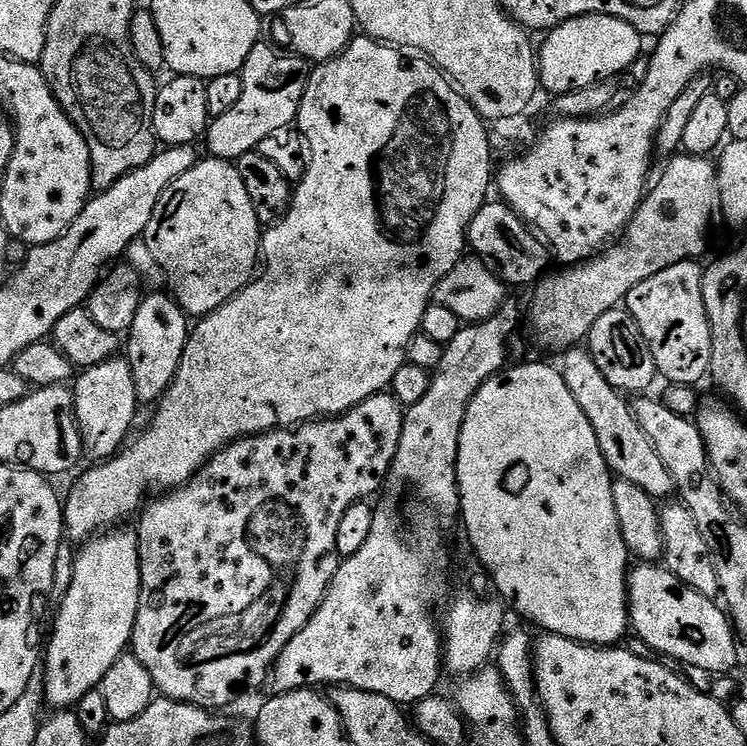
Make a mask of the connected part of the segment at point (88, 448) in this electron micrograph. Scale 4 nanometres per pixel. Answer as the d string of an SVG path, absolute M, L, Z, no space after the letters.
M127 359L107 360L102 362L102 366L90 366L83 369L75 377L74 395L76 421L80 427L84 456L92 459L92 462L112 459L125 447L129 439L128 431L136 420L136 408L138 409L134 374L130 370Z

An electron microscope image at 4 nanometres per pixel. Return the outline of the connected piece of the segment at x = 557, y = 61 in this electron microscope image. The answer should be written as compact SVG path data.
M595 12L592 16L579 16L573 20L562 22L543 37L544 45L538 48L538 63L540 65L540 86L546 93L563 94L585 88L591 84L598 84L602 80L609 80L614 74L629 68L633 62L641 59L640 43L642 37L630 22L622 22L622 18L604 16Z

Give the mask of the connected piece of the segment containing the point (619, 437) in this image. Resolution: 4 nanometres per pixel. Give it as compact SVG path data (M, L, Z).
M587 347L569 348L563 356L562 371L566 386L570 394L574 394L574 402L582 406L582 414L590 418L590 426L594 426L594 434L598 434L598 446L613 477L634 482L634 486L657 498L673 495L674 485L670 470L666 470L662 458L658 458L658 450L652 445L652 440L646 438L642 426L638 426L631 403L619 390L610 386L610 382L606 382L606 374L598 370Z

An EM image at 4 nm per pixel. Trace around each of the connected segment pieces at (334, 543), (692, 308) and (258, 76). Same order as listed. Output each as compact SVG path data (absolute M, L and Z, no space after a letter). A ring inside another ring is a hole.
M387 391L380 392L377 396L366 398L358 406L354 406L350 411L344 412L341 416L329 416L319 420L309 420L307 424L297 424L294 428L278 428L274 432L262 432L259 436L248 436L245 440L236 440L232 444L222 449L211 460L207 460L200 468L200 471L188 481L182 488L173 488L171 492L165 492L157 495L155 498L149 499L145 503L142 511L139 513L140 528L138 527L138 535L140 537L140 601L138 602L138 618L136 625L132 631L132 642L130 645L131 655L138 658L138 662L142 662L142 666L146 666L146 670L150 670L150 678L154 682L157 693L161 697L170 700L180 700L183 704L197 704L200 708L209 710L228 710L232 703L240 696L240 688L244 692L248 692L251 688L260 688L269 683L270 669L275 664L278 654L282 654L282 650L290 642L290 638L294 638L294 634L298 634L298 630L302 630L302 626L306 626L306 622L310 622L310 618L324 600L326 590L330 586L330 582L334 578L334 574L340 569L340 561L342 557L338 554L336 547L338 546L338 525L342 523L342 517L346 515L346 510L350 510L350 506L367 501L368 496L372 496L376 491L385 487L386 481L392 471L392 463L398 454L398 442L402 438L402 426L404 425L405 405L399 404L396 397Z
M697 261L678 262L678 266L670 266L662 270L662 274L654 274L654 278L646 278L642 286L634 286L630 290L626 307L638 322L638 330L642 330L642 338L650 346L650 354L654 354L657 373L664 376L672 386L696 386L699 380L712 371L712 327L706 314L706 302L702 302L702 278L704 268Z
M261 42L254 46L254 50L246 58L242 69L242 95L238 98L238 106L226 114L215 117L208 125L206 141L213 157L218 160L235 162L247 152L255 152L269 134L274 134L283 128L291 128L295 125L296 115L302 106L302 94L306 94L309 61L293 54L291 51L283 52L280 48L271 48L267 42Z

